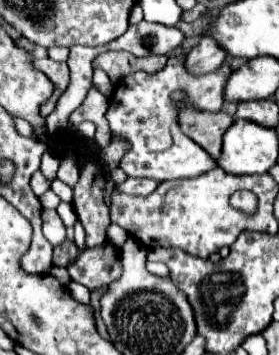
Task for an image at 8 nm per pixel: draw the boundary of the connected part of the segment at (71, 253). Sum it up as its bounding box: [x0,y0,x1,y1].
[52,239,78,267]

